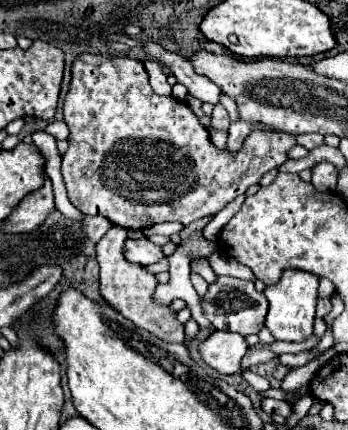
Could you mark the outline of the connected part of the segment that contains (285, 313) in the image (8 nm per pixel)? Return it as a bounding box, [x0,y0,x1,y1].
[264,270,318,342]

